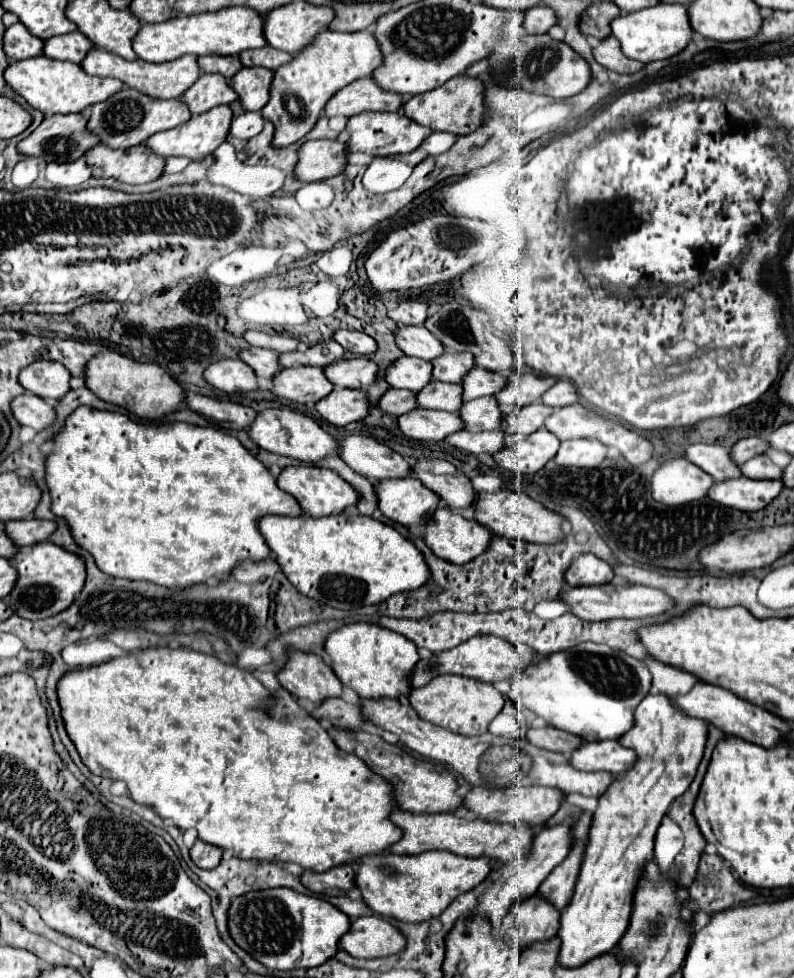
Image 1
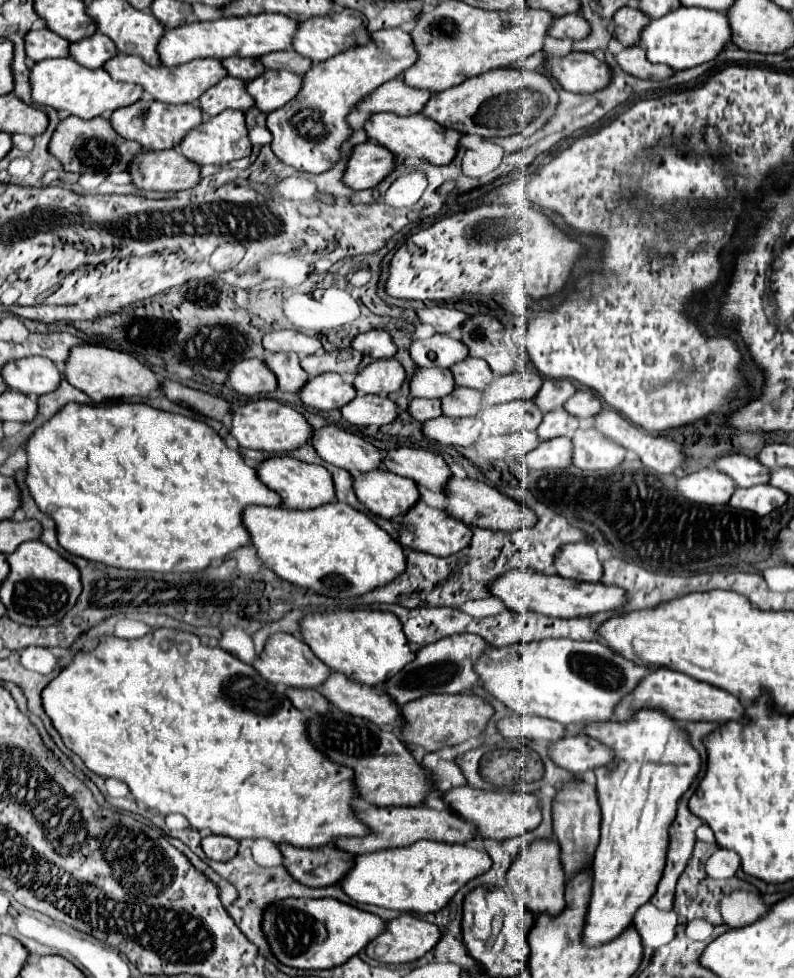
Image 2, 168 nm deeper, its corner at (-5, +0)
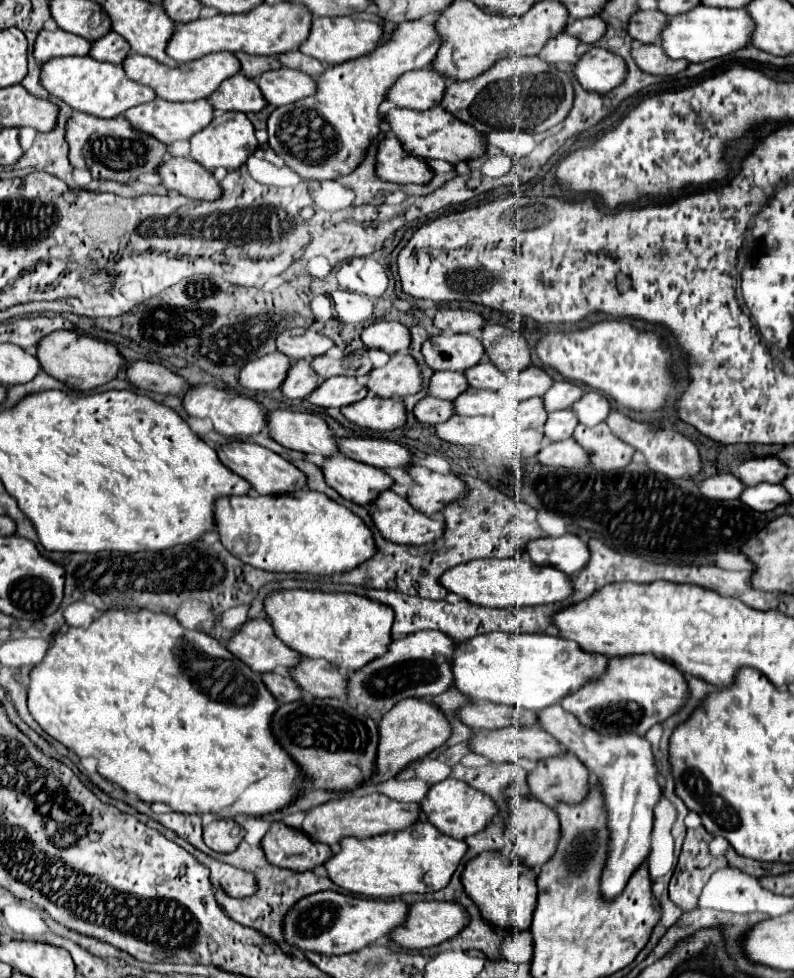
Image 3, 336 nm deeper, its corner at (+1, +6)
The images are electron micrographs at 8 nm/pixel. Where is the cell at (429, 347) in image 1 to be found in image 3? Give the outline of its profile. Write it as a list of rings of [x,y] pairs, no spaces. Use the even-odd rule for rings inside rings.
[[[438,334],[428,338],[420,352],[432,370],[462,372],[484,358],[484,348],[474,334]]]

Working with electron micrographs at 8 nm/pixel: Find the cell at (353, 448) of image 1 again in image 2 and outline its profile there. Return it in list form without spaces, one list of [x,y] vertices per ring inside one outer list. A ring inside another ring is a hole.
[[[334,424],[314,430],[310,444],[324,462],[344,468],[350,474],[362,474],[382,466],[382,456],[372,444]]]

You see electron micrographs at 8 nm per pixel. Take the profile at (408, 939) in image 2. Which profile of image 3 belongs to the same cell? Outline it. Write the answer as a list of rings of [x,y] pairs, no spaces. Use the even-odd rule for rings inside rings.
[[[416,902],[408,908],[408,916],[404,924],[394,928],[390,932],[390,940],[396,942],[404,950],[424,950],[430,946],[436,946],[452,936],[456,936],[464,926],[468,924],[468,916],[460,904],[448,904],[448,902]]]

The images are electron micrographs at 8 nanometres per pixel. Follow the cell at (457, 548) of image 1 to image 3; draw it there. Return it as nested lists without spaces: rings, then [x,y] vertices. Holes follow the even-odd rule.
[[[394,490],[382,492],[378,496],[378,500],[374,502],[378,506],[378,510],[370,512],[374,518],[376,528],[380,530],[380,534],[394,542],[394,544],[412,544],[412,546],[422,546],[422,544],[432,544],[436,540],[440,540],[444,536],[444,520],[442,518],[430,518],[420,514],[406,496],[398,496]]]

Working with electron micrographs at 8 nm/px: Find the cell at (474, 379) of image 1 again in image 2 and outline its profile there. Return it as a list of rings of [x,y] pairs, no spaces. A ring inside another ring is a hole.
[[[512,372],[496,376],[494,382],[482,392],[484,404],[502,404],[512,400],[532,400],[538,394],[544,378],[538,372]]]

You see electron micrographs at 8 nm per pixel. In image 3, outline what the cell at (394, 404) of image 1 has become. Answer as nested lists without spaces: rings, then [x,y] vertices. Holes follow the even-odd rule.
[[[426,396],[422,398],[420,402],[416,402],[412,414],[416,416],[418,422],[424,422],[424,424],[438,424],[438,422],[444,422],[448,420],[448,416],[452,416],[452,404],[448,400],[440,400],[440,398],[432,398],[432,396]]]

